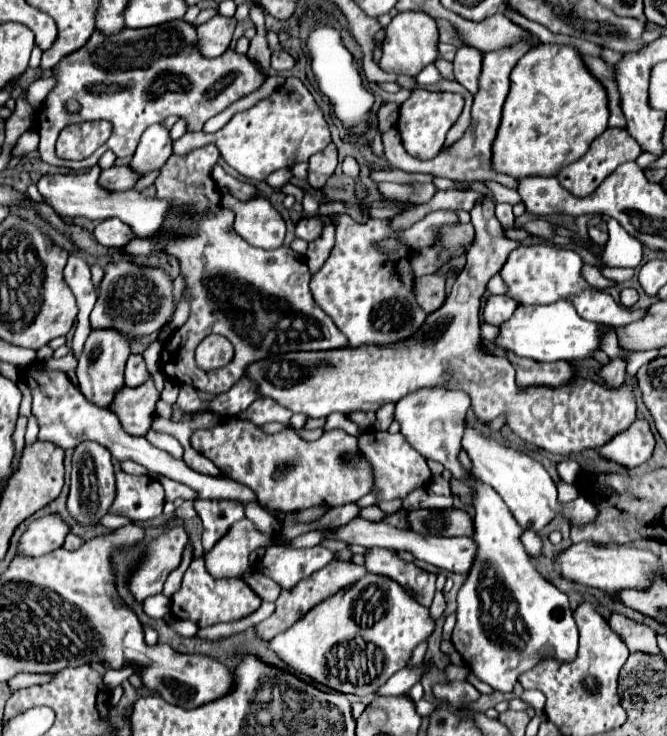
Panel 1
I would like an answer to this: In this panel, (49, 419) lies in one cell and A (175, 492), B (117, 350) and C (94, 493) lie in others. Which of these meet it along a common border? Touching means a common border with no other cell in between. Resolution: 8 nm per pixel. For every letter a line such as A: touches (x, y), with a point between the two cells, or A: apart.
A: touches (181, 483)
B: touches (88, 399)
C: touches (97, 443)

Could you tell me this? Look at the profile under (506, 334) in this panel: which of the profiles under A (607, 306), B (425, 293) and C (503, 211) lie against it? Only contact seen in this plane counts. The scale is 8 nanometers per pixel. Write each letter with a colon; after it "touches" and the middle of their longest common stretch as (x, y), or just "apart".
A: touches (572, 306)
B: apart
C: apart

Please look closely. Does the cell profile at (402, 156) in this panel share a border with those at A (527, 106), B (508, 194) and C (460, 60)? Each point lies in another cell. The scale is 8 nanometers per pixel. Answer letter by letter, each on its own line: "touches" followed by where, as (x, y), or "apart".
A: touches (500, 119)
B: touches (501, 183)
C: touches (479, 74)

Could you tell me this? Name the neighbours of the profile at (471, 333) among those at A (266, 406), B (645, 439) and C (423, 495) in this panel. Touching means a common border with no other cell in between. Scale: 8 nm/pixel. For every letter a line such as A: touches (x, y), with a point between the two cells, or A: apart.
A: touches (279, 403)
B: touches (617, 434)
C: apart

